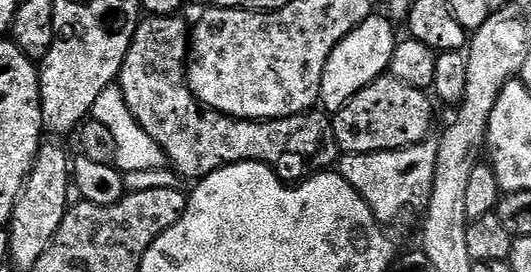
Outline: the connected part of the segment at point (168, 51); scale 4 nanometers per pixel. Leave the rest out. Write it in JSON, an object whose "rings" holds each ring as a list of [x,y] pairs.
{"rings":[[[181,16],[142,17],[137,24],[137,31],[131,40],[131,48],[127,48],[127,56],[121,65],[119,85],[123,92],[123,100],[127,108],[131,108],[131,116],[163,148],[168,165],[185,180],[200,180],[208,174],[222,170],[224,166],[234,166],[240,162],[263,162],[278,164],[284,158],[306,158],[313,168],[329,168],[338,161],[339,147],[333,131],[333,120],[328,113],[314,108],[303,114],[272,118],[266,122],[256,122],[250,118],[232,118],[229,114],[220,114],[210,106],[203,106],[193,93],[189,91],[187,81],[187,57],[191,37],[190,23],[185,23]]]}

